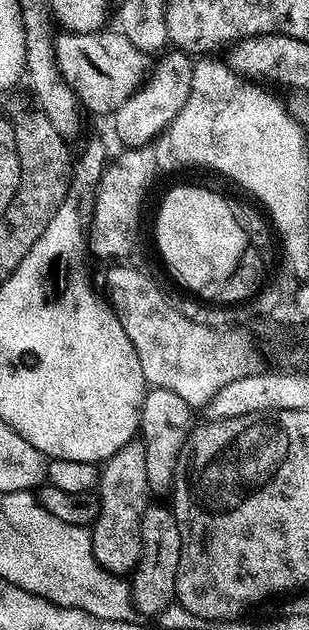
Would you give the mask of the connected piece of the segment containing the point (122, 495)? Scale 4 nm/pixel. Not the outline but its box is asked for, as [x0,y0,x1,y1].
[90,439,152,578]

